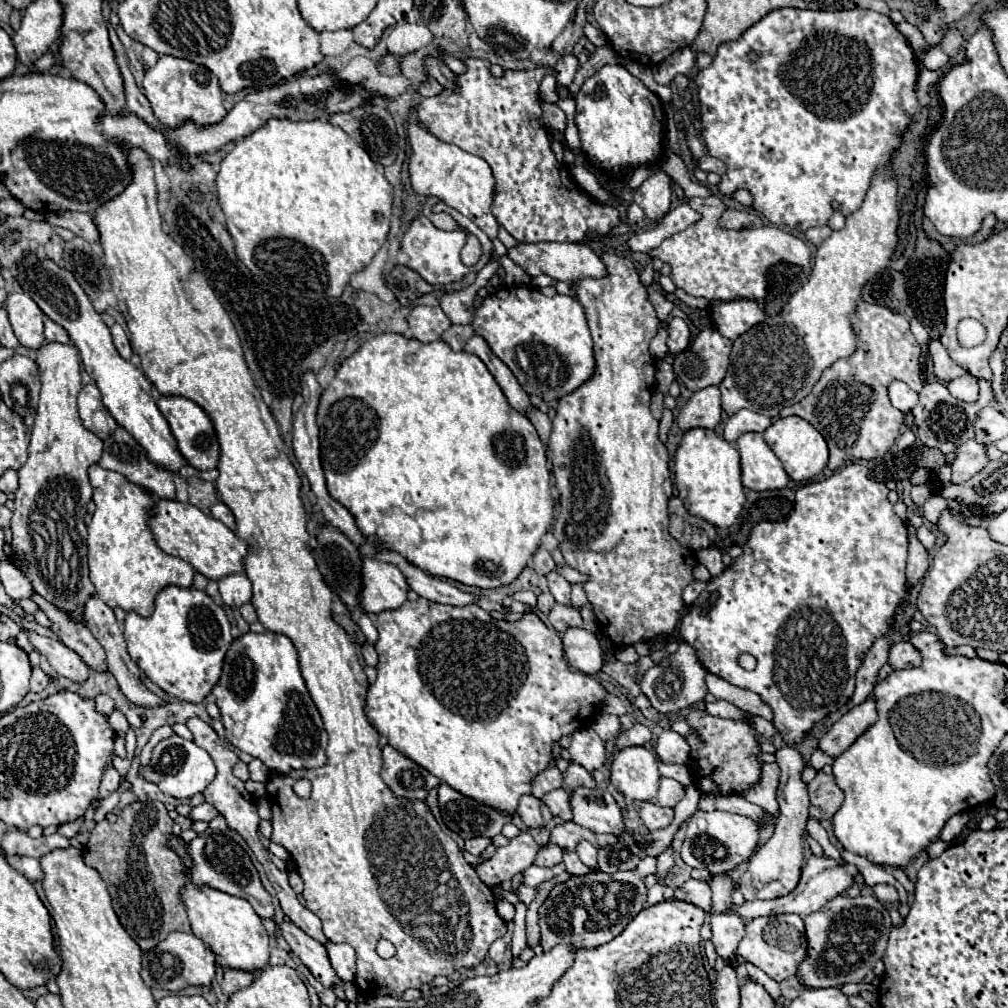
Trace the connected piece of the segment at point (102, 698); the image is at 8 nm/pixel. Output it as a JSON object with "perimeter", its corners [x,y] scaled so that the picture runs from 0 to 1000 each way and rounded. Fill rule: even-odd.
{"perimeter":[[[96,689],[94,697],[96,697],[96,705],[100,705],[102,709],[108,709],[114,703],[114,697],[108,689]]]}

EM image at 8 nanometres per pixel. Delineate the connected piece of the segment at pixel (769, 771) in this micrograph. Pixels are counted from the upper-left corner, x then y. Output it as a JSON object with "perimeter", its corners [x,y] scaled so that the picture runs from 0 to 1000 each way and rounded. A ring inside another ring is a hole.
{"perimeter":[[[757,757],[755,771],[751,777],[743,779],[743,783],[739,785],[739,793],[753,799],[755,803],[771,809],[771,805],[773,805],[771,779],[773,779],[773,759],[771,757]]]}

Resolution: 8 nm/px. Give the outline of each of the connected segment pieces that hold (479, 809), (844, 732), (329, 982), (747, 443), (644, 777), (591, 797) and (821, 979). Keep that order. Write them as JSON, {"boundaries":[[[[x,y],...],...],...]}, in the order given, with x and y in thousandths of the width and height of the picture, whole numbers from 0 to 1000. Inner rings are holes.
{"boundaries":[[[[436,777],[436,803],[439,816],[451,824],[457,832],[467,830],[491,830],[497,826],[499,818],[507,814],[505,809],[499,809],[493,803],[477,799],[451,783],[443,777]]],[[[860,691],[854,699],[844,701],[830,717],[826,717],[824,725],[820,729],[816,729],[816,733],[813,735],[813,743],[822,747],[824,751],[834,749],[868,715],[870,715],[868,693]]],[[[281,915],[277,922],[279,928],[287,936],[289,943],[301,953],[301,957],[309,963],[309,967],[322,979],[330,979],[330,977],[340,977],[338,971],[334,971],[328,955],[326,955],[326,949],[324,949],[324,943],[322,939],[309,932],[305,926],[301,926],[293,916]]],[[[739,430],[731,436],[731,445],[735,449],[737,481],[747,487],[777,485],[783,479],[771,451],[763,445],[755,430]]],[[[622,741],[608,751],[606,779],[630,795],[646,795],[654,783],[654,763],[648,745]]],[[[574,781],[566,789],[568,814],[572,818],[582,820],[588,826],[616,828],[620,824],[616,801],[610,797],[604,785]]],[[[832,888],[820,894],[814,904],[799,910],[801,949],[793,955],[793,975],[801,981],[818,981],[856,973],[856,969],[868,959],[868,955],[876,951],[882,924],[882,904],[868,890],[852,888],[848,892],[842,892],[840,888]]]]}

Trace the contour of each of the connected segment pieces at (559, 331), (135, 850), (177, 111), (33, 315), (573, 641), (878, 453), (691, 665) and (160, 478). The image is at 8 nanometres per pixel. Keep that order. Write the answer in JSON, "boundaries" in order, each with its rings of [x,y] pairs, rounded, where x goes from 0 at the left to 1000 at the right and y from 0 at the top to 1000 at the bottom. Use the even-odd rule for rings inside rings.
{"boundaries":[[[[501,285],[479,299],[467,324],[509,368],[519,388],[537,394],[541,400],[568,390],[590,370],[580,307],[568,295],[541,295],[533,285]]],[[[136,795],[126,799],[114,816],[96,816],[82,842],[82,854],[96,862],[106,876],[120,918],[142,943],[152,941],[170,924],[189,924],[180,892],[184,858],[178,848],[166,840],[170,820],[172,813],[160,795]]],[[[170,55],[158,57],[158,61],[144,70],[142,94],[148,98],[154,116],[166,128],[178,126],[184,120],[191,120],[195,124],[211,124],[225,114],[215,76],[201,64]]],[[[9,291],[7,313],[23,344],[37,346],[43,342],[43,309],[27,291]]],[[[564,622],[557,634],[561,652],[568,664],[582,670],[590,670],[596,664],[596,640],[588,628],[576,622]]],[[[854,299],[850,303],[850,311],[846,313],[846,324],[852,334],[848,352],[834,356],[816,368],[803,394],[775,408],[775,414],[797,414],[816,432],[822,441],[820,463],[824,467],[836,463],[838,457],[876,453],[894,432],[896,410],[888,406],[880,394],[884,378],[894,376],[902,384],[916,384],[912,364],[914,342],[906,334],[898,313],[888,311],[876,303]]],[[[676,638],[674,646],[664,650],[658,658],[652,658],[648,664],[642,664],[640,670],[636,672],[636,688],[646,695],[646,699],[654,705],[654,707],[674,707],[676,703],[688,701],[689,697],[697,695],[697,691],[701,689],[701,680],[699,680],[699,662],[695,662],[689,646],[682,640]]],[[[116,424],[112,432],[104,436],[98,461],[124,471],[136,481],[146,483],[158,495],[174,495],[172,471],[148,459],[142,443],[122,424]]]]}

